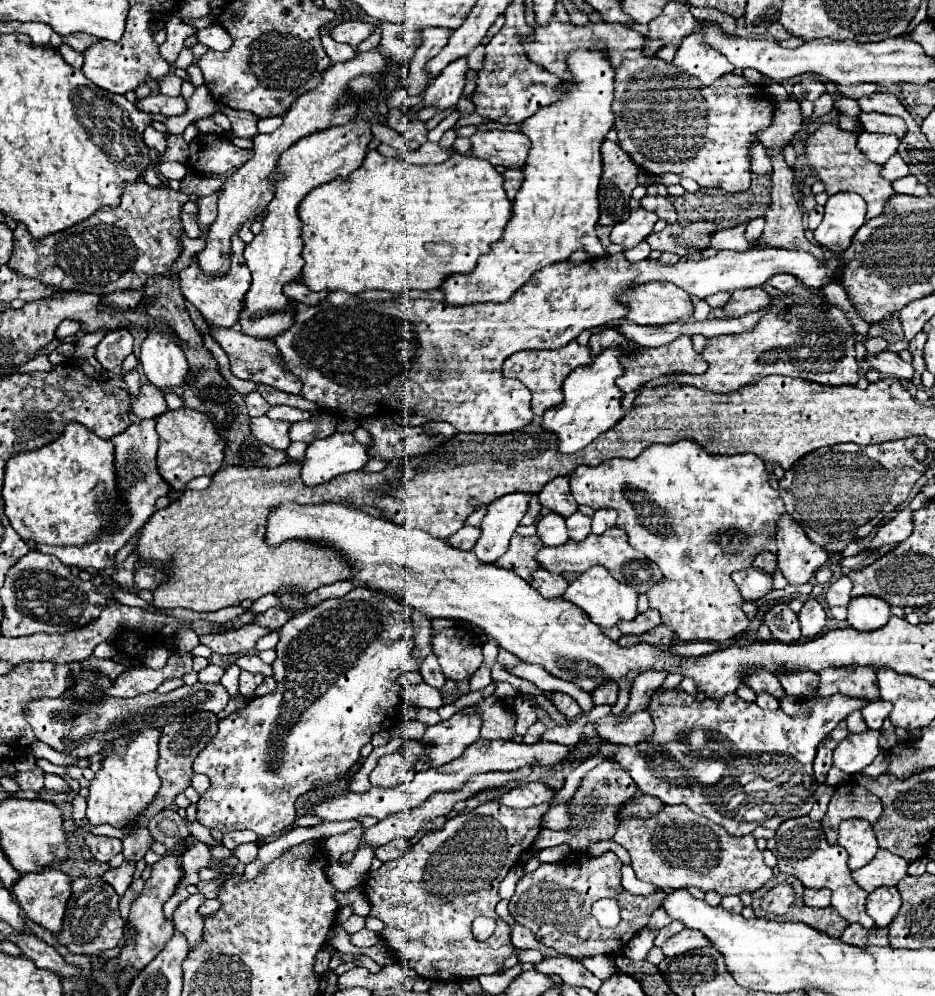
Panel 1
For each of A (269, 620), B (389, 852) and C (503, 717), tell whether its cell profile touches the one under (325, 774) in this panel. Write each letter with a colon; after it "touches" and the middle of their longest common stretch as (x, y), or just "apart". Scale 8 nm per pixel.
A: touches (284, 622)
B: apart
C: apart

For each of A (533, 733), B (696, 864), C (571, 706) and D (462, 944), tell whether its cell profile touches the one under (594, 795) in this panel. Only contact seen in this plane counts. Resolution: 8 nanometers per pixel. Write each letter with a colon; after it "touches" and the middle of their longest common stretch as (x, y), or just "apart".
A: apart
B: touches (616, 830)
C: apart
D: touches (534, 839)

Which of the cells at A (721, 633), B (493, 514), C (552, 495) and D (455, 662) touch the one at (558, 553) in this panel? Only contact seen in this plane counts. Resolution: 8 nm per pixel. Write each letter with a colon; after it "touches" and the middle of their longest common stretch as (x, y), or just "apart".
A: touches (641, 554)
B: apart
C: apart
D: apart

